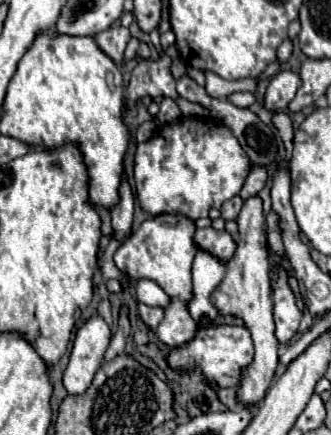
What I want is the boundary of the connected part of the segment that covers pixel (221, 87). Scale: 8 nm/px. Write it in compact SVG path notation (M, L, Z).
M205 72L205 90L213 98L225 98L231 92L253 92L257 88L255 78L245 78L245 80L223 80L215 72Z

